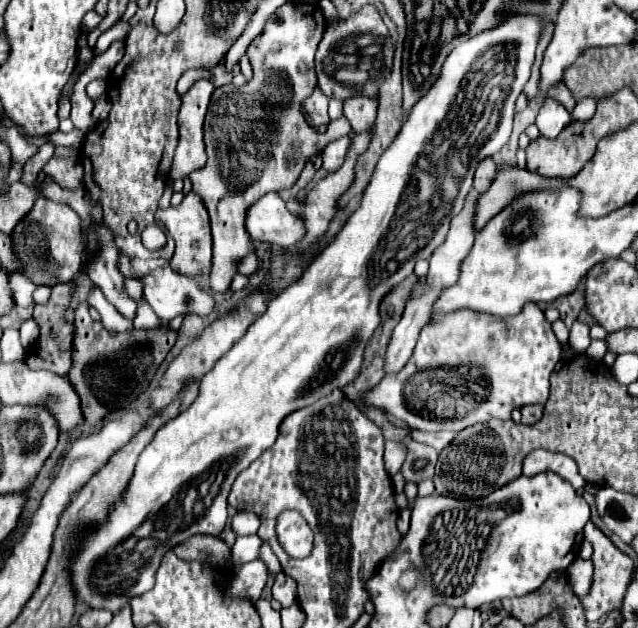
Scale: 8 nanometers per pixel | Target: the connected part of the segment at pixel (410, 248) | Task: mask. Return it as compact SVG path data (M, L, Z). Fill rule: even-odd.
M508 16L498 26L472 36L450 52L434 86L414 104L398 136L380 156L374 176L366 186L358 208L350 214L342 230L322 252L318 252L318 256L306 268L304 276L296 280L292 288L282 290L270 302L266 314L258 318L246 336L242 336L242 340L238 340L234 348L222 356L222 360L218 360L218 364L214 364L214 368L202 378L200 394L194 404L172 424L166 424L156 432L154 440L138 458L134 480L130 480L126 496L118 502L118 508L110 512L110 524L102 524L94 536L86 536L82 552L74 556L72 580L76 596L90 608L106 608L110 612L118 612L122 604L130 602L130 598L154 586L154 570L158 570L158 564L168 550L194 534L218 536L226 526L228 494L236 476L276 442L280 422L288 414L328 396L334 388L342 390L358 378L364 360L364 348L372 340L374 330L380 326L382 298L414 272L416 260L428 260L434 248L442 244L450 224L448 218L460 212L462 202L472 186L474 170L482 162L478 156L486 152L492 156L502 148L502 144L508 142L514 120L514 102L530 78L534 50L542 28L542 16ZM434 148L444 148L438 150L442 152L438 170L450 172L460 180L460 194L454 200L450 214L442 218L434 218L432 208L432 196L436 190L440 190L438 178L420 168L420 160L424 160L424 156Z

